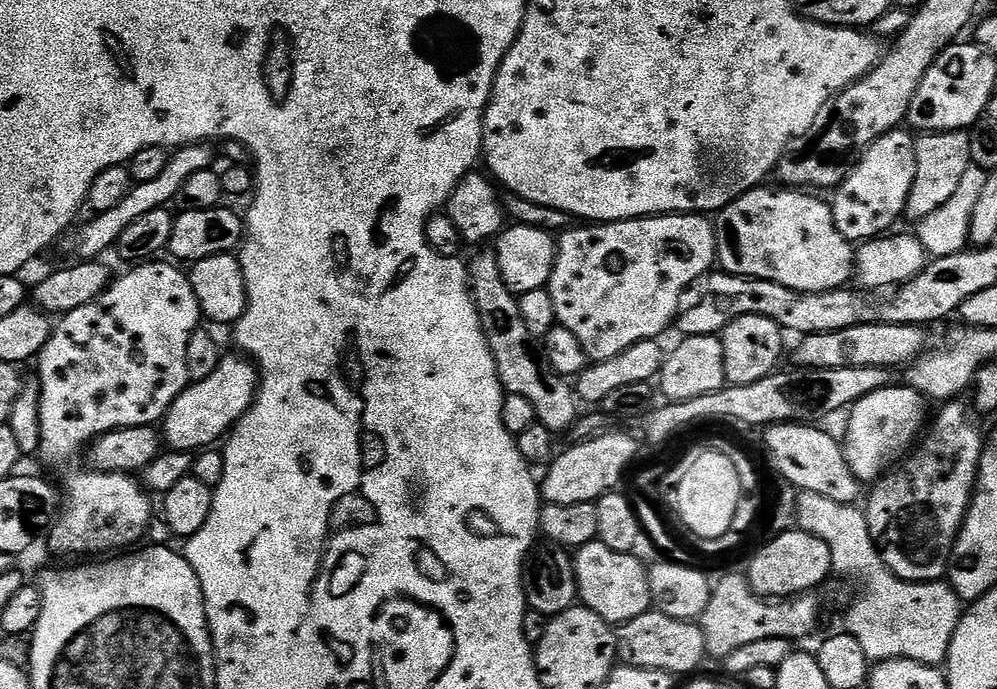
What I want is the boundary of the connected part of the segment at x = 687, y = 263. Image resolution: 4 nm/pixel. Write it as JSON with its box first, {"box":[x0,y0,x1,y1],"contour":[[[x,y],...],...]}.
{"box":[548,214,718,362],"contour":[[[665,214],[662,216],[642,216],[638,220],[614,220],[611,222],[592,222],[587,226],[580,226],[584,228],[575,228],[575,226],[569,227],[567,230],[561,231],[559,233],[557,242],[556,242],[556,261],[554,262],[554,270],[550,274],[548,279],[548,293],[550,298],[554,298],[554,310],[558,314],[558,324],[559,327],[570,330],[570,334],[575,334],[578,337],[578,342],[582,342],[582,350],[586,350],[589,361],[599,362],[602,360],[609,360],[614,358],[618,354],[622,354],[622,350],[626,350],[630,346],[634,346],[638,342],[643,340],[655,340],[663,332],[667,332],[669,328],[673,327],[677,323],[677,316],[680,314],[682,301],[685,299],[688,288],[691,286],[694,281],[706,276],[708,273],[713,271],[714,265],[717,263],[718,257],[716,255],[716,226],[715,223],[707,215],[704,214]]]}

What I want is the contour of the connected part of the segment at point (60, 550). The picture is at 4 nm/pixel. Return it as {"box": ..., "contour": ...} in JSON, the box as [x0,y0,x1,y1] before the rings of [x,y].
{"box":[46,471,154,558],"contour":[[[87,471],[70,473],[64,488],[62,484],[62,511],[46,536],[49,550],[60,556],[104,558],[139,545],[147,537],[148,523],[154,519],[153,497],[135,475]]]}

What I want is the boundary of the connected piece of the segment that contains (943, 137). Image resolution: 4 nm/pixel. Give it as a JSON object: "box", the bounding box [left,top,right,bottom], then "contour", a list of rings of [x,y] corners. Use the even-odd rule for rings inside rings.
{"box":[904,132,973,222],"contour":[[[926,132],[915,137],[916,173],[914,186],[910,186],[910,198],[904,207],[904,216],[918,222],[934,214],[958,190],[966,170],[973,167],[971,160],[972,137],[963,132]]]}

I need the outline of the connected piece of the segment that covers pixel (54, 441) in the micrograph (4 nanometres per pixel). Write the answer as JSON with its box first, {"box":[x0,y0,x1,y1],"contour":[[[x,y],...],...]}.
{"box":[39,262,202,464],"contour":[[[141,262],[127,269],[125,276],[117,275],[108,289],[94,302],[86,306],[78,306],[70,314],[59,317],[58,323],[52,329],[52,337],[46,342],[46,346],[40,352],[40,421],[42,422],[42,442],[39,455],[45,456],[52,464],[60,464],[71,456],[76,456],[85,451],[97,436],[104,436],[113,432],[116,428],[129,428],[130,426],[159,425],[173,402],[184,392],[190,381],[186,370],[186,346],[190,346],[190,338],[201,327],[202,317],[198,298],[194,298],[194,286],[190,286],[188,272],[175,263],[160,264],[161,262]]]}

